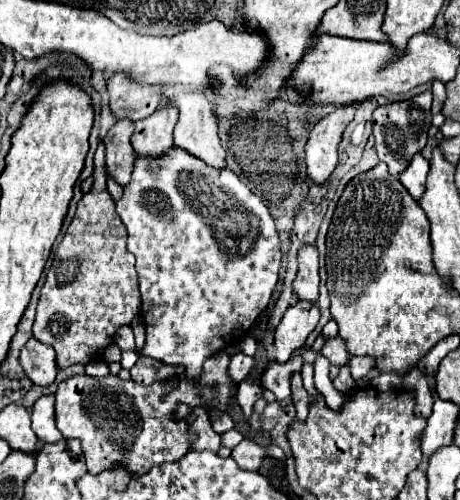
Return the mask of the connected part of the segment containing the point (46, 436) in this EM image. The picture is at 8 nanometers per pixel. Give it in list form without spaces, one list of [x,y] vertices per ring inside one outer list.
[[[54,395],[40,397],[32,407],[32,429],[42,443],[62,441],[62,433],[56,427],[54,419]]]

